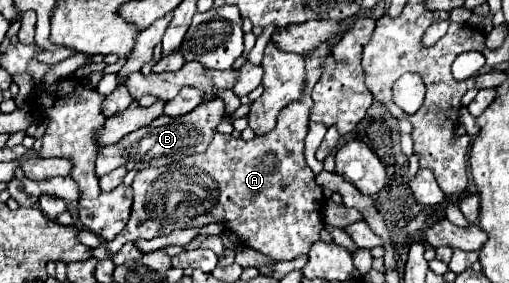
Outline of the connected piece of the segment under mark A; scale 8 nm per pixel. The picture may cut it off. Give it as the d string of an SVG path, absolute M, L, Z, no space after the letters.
M319 46L307 56L307 90L295 102L291 102L285 110L281 110L277 118L277 126L265 134L255 136L253 140L233 138L215 134L209 148L201 154L193 154L183 158L181 162L173 162L161 168L147 168L137 172L133 180L133 208L131 218L121 234L115 240L93 250L93 258L111 258L125 242L135 238L157 238L165 236L175 228L201 228L209 222L221 222L229 232L235 232L241 238L241 244L251 246L275 260L293 260L299 254L307 254L309 248L319 240L319 232L323 228L321 204L323 204L323 188L315 184L315 174L305 164L303 158L303 140L309 124L309 110L313 106L311 90L315 82L321 78L321 62L331 54L331 46Z

